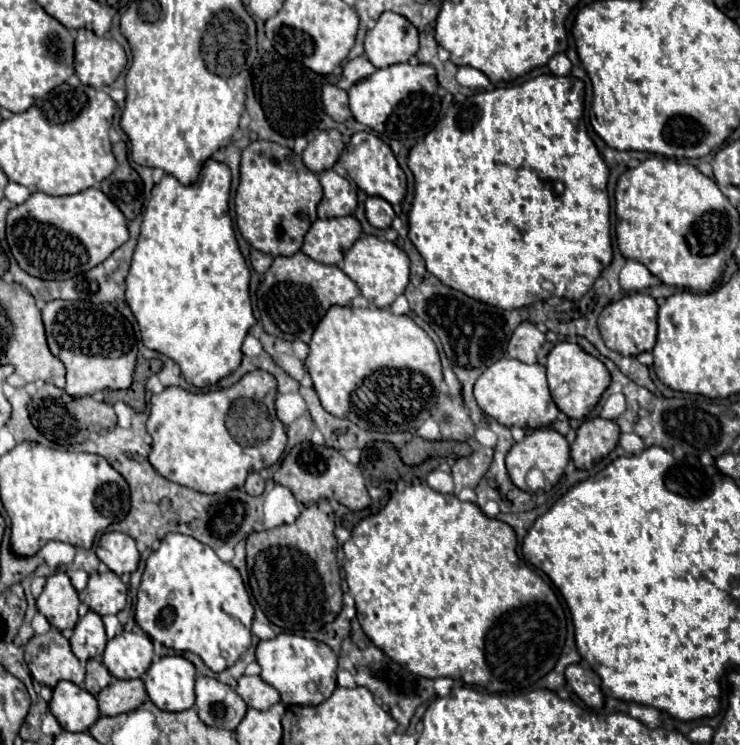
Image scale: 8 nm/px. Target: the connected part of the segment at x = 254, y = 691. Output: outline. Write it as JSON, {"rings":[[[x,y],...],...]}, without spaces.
{"rings":[[[240,677],[236,693],[246,701],[248,707],[266,711],[268,707],[280,703],[280,693],[268,685],[262,677]]]}

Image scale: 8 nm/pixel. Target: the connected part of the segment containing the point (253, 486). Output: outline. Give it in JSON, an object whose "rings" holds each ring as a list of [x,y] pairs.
{"rings":[[[256,471],[250,473],[248,479],[246,479],[244,489],[246,489],[250,495],[262,495],[262,491],[264,491],[264,479],[260,477],[260,473],[256,473]]]}

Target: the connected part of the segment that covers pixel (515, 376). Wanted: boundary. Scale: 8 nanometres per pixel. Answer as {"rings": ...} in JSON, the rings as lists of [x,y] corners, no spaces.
{"rings":[[[502,357],[492,363],[476,381],[474,397],[482,411],[506,427],[522,427],[526,431],[548,427],[560,413],[558,405],[552,401],[546,383],[546,369],[540,363],[528,365],[518,359]]]}

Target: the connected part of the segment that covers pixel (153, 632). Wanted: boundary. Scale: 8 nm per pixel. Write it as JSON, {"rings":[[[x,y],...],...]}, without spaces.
{"rings":[[[168,533],[162,539],[160,549],[148,557],[142,583],[138,589],[136,623],[154,641],[160,641],[162,645],[176,649],[176,651],[192,651],[212,671],[220,673],[226,667],[232,667],[250,647],[252,619],[254,619],[254,607],[250,603],[248,591],[242,583],[238,569],[232,567],[230,563],[224,563],[214,553],[214,549],[202,545],[194,537],[188,537],[182,533]]]}

